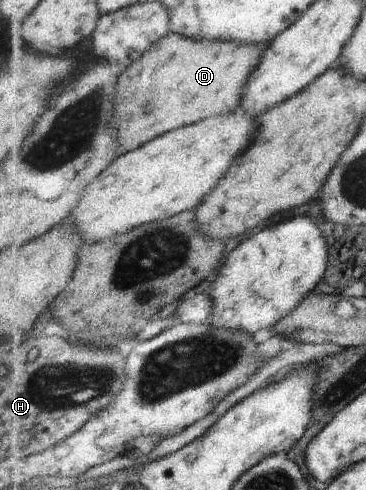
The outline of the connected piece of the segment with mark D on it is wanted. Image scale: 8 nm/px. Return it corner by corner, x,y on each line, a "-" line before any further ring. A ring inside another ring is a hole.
168,34
160,39
139,61
132,62
123,71
116,85
117,155
207,117
235,111
244,96
244,85
267,47
269,45
200,42
179,34
-
135,71
139,71
139,77

